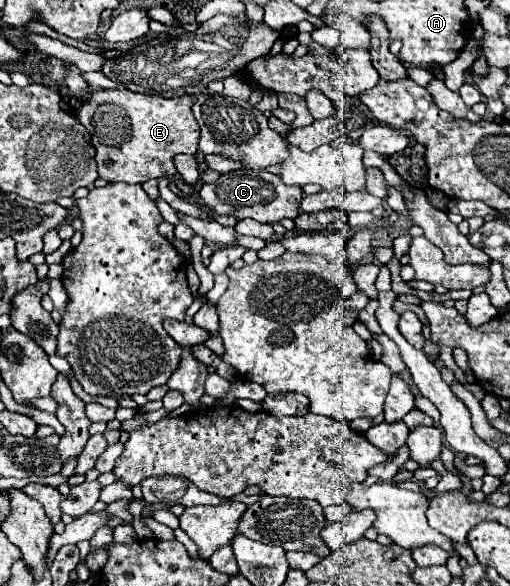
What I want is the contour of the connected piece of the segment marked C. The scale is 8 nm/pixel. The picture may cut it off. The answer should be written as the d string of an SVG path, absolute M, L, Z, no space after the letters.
M237 169L227 175L219 175L219 179L213 183L205 183L199 191L199 199L215 215L233 215L239 221L251 217L261 223L275 223L283 217L295 219L299 215L299 203L303 199L303 191L299 185L295 187L285 185L279 175L273 175L269 171Z

